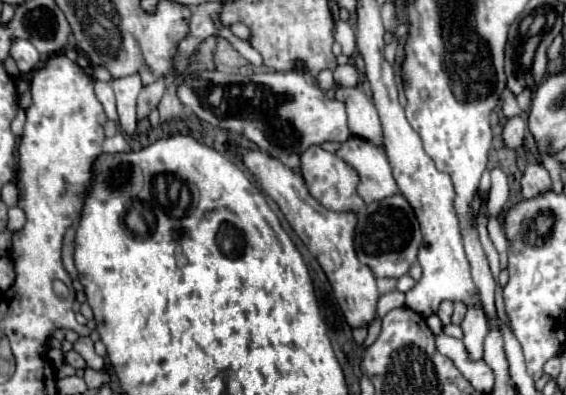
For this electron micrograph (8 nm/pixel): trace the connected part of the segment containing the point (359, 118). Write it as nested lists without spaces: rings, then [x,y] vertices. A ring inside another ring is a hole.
[[[338,88],[336,98],[346,102],[350,132],[376,146],[382,146],[382,126],[374,102],[368,100],[360,88]]]

